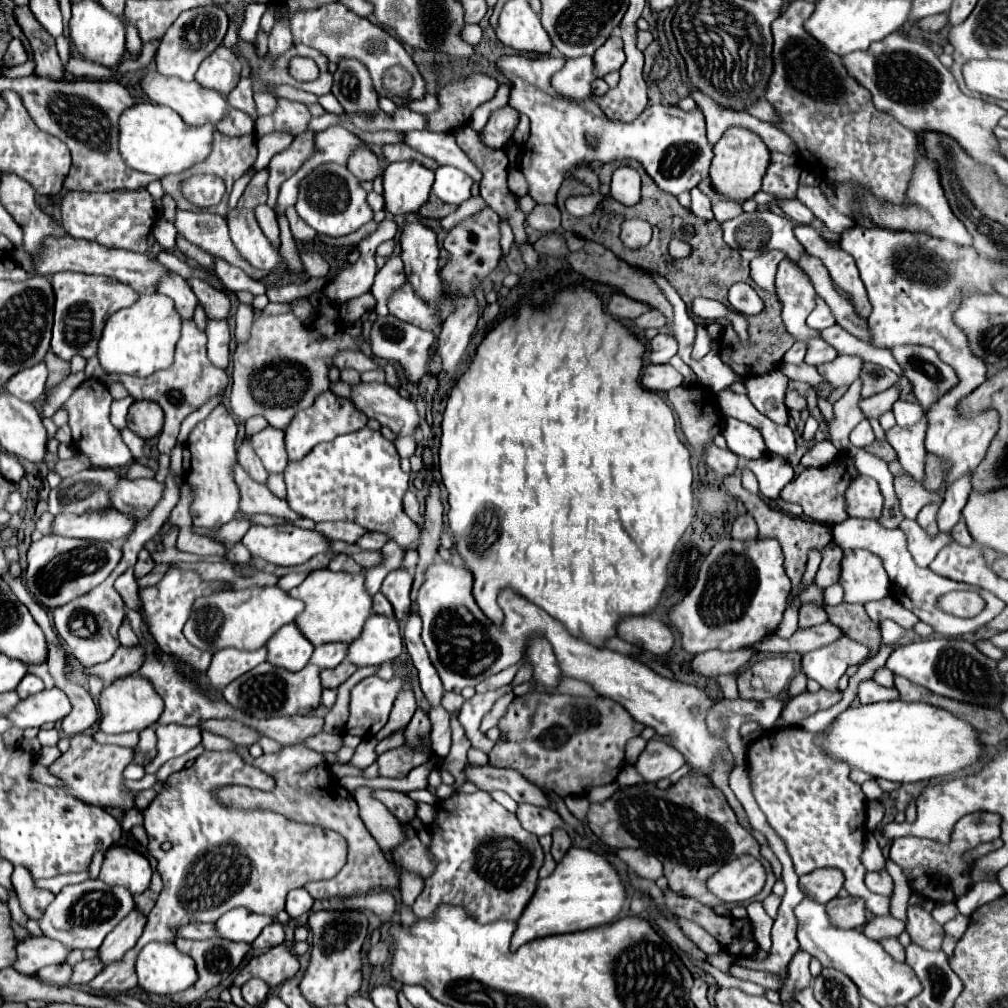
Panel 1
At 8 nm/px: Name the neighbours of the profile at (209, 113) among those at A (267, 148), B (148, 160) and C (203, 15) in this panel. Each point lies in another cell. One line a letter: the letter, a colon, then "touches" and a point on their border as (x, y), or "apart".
A: apart
B: touches (180, 115)
C: touches (172, 76)

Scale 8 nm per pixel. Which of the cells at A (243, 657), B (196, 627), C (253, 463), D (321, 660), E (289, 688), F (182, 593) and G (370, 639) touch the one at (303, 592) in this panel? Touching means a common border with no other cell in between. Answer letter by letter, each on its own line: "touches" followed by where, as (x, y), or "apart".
A: apart
B: touches (300, 600)
C: apart
D: touches (332, 641)
E: apart
F: apart
G: touches (362, 629)

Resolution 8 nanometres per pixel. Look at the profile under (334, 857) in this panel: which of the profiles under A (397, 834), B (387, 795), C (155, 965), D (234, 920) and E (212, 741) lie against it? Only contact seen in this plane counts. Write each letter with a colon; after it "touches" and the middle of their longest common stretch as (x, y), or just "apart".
A: apart
B: apart
C: touches (138, 953)
D: touches (246, 910)
E: touches (221, 751)

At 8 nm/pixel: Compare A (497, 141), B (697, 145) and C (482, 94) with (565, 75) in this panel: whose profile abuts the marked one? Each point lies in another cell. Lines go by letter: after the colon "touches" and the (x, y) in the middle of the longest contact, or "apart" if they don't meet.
A: apart
B: touches (568, 97)
C: apart

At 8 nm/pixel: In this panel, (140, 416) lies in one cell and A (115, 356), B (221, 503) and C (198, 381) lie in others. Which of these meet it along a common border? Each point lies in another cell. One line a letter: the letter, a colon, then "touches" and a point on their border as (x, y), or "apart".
A: apart
B: apart
C: touches (160, 408)

